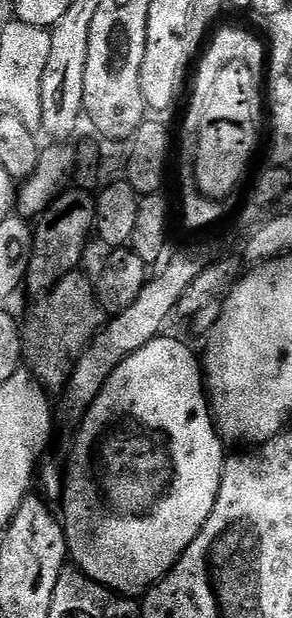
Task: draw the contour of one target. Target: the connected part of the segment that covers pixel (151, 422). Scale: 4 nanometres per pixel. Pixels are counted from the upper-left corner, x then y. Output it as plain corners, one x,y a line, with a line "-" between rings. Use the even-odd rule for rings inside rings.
161,335
154,338
150,343
146,343
146,347
142,347
138,351
134,351
134,355
130,355
120,366
114,371
114,375
110,375
110,379
106,383
106,387
102,387
102,391
98,395
98,399
94,399
94,403
90,407
88,414
84,416
83,421
80,422
80,429
76,432
76,440
72,447
72,456
68,462
66,470
66,484
64,487
64,496
62,498
62,506
64,505
64,517
62,513
62,524
65,534
68,539
68,551
71,560
78,566
80,572
86,574
91,581
97,581
98,584
105,586
117,594
120,595
136,595
141,591
147,590
149,587
156,584
157,581
168,576
168,572
171,571
173,565
179,561
180,557
190,547
190,543
198,534
202,531
202,527
206,523
206,519
210,519
210,511
214,511
214,503
218,499
218,491
220,490
220,484
222,483
222,475
224,474
224,462
226,460
226,452
224,453
225,442
222,440
222,434
216,427
216,422
212,415
212,407
210,404
209,394
206,392
206,373
202,368
202,361
192,354
192,349
188,345
183,345
180,341
175,341
174,338
168,337
169,335

